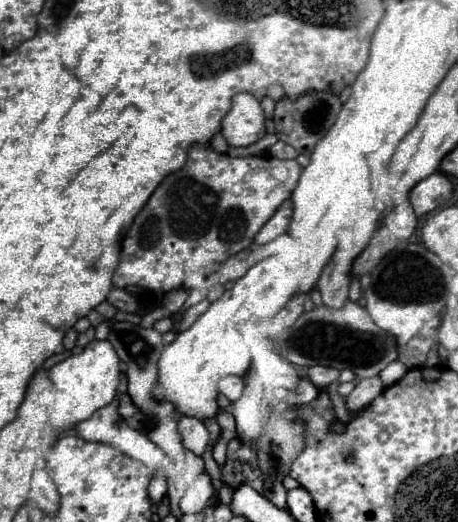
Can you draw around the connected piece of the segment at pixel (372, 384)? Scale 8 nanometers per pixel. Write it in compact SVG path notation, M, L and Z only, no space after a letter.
M375 377L375 379L361 379L355 385L355 389L345 397L347 411L349 413L357 413L357 411L365 409L381 393L383 393L383 383L381 383L379 377Z

